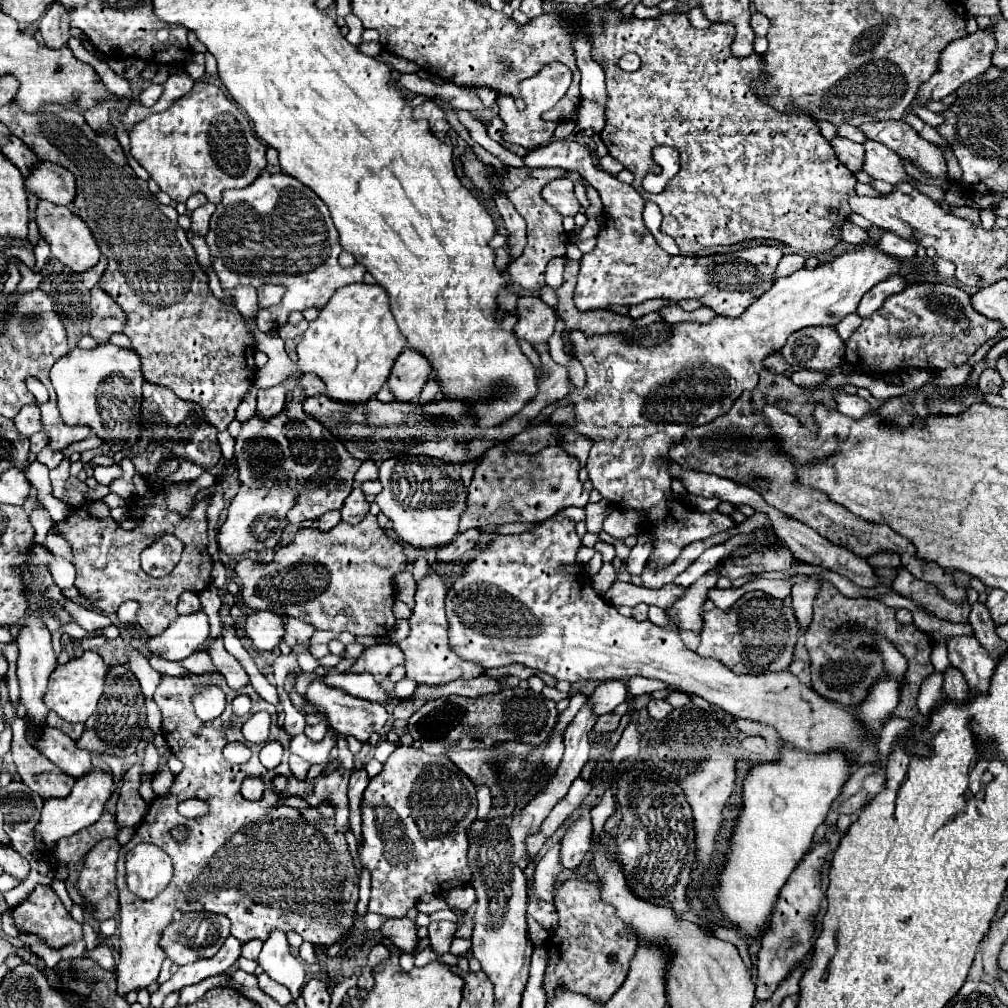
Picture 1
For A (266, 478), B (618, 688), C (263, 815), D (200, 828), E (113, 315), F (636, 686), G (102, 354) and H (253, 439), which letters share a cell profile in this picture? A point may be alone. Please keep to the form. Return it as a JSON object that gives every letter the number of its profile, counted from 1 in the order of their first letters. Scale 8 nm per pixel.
{"A":1,"B":2,"C":3,"D":3,"E":4,"F":5,"G":6,"H":1}

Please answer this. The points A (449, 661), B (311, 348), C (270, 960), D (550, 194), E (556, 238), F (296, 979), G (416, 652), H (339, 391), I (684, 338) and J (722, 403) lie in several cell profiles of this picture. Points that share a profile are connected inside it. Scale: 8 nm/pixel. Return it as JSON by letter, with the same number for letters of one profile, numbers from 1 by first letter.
{"A":1,"B":2,"C":3,"D":4,"E":5,"F":3,"G":1,"H":2,"I":6,"J":6}

